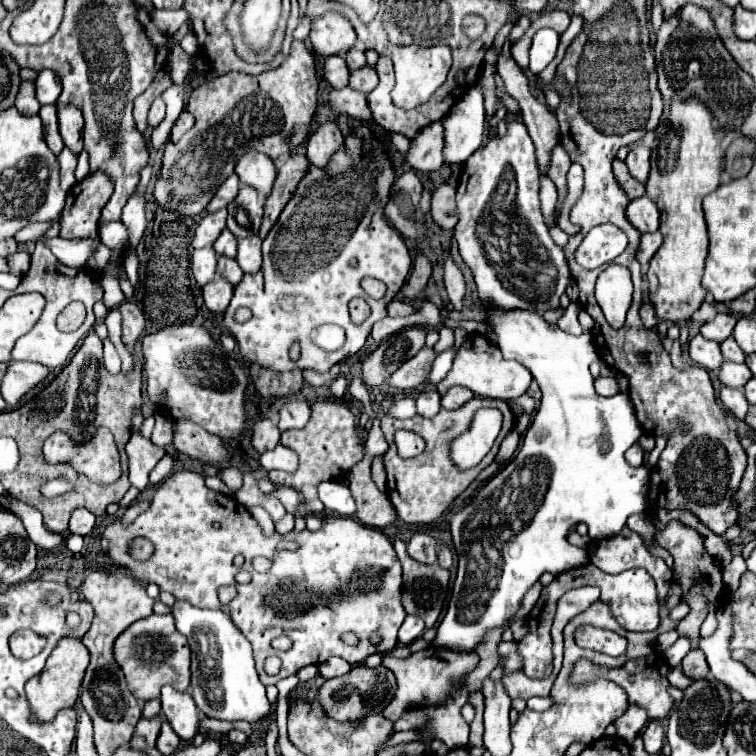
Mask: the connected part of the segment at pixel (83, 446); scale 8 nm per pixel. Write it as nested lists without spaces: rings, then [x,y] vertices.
[[[98,427],[98,431],[93,436],[81,443],[75,443],[67,433],[57,431],[46,439],[46,443],[42,447],[42,455],[44,455],[46,463],[67,463],[74,467],[78,473],[86,475],[94,483],[98,481],[98,483],[108,485],[108,483],[118,481],[120,475],[122,475],[122,471],[120,471],[120,455],[118,455],[114,437],[106,427]]]

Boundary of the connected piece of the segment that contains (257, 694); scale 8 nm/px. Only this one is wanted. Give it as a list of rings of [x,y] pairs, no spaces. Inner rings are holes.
[[[176,601],[172,607],[172,615],[176,619],[178,631],[188,639],[192,649],[192,699],[196,707],[212,719],[220,721],[246,721],[260,723],[270,717],[272,705],[266,697],[266,687],[258,679],[252,645],[242,633],[238,633],[236,625],[226,617],[226,613],[212,609],[198,609],[188,601]]]

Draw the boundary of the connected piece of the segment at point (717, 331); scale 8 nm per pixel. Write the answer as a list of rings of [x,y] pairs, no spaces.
[[[718,313],[712,321],[704,323],[700,333],[710,339],[710,341],[716,341],[716,343],[722,343],[724,339],[728,339],[734,331],[734,325],[736,325],[738,317],[732,315],[732,313]]]

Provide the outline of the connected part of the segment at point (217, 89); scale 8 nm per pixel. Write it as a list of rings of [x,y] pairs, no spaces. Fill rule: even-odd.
[[[292,41],[290,55],[276,69],[268,69],[260,75],[232,71],[194,87],[186,109],[196,117],[196,123],[180,141],[166,143],[160,177],[154,185],[154,203],[180,217],[200,215],[246,151],[262,151],[272,161],[288,155],[302,145],[312,131],[318,105],[316,91],[314,59],[304,41]],[[290,131],[294,131],[294,135],[290,143],[284,143]]]

